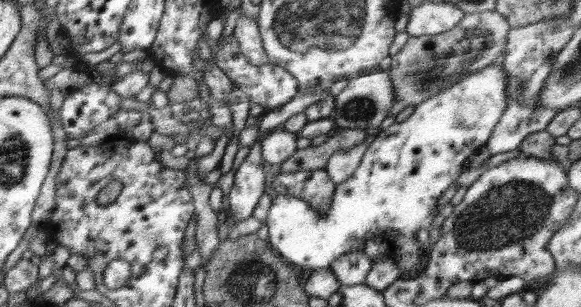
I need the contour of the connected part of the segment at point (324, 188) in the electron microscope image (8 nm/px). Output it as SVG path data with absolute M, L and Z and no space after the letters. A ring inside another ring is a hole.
M325 169L275 175L272 194L291 194L300 200L307 200L317 212L328 212L331 208L335 184L330 180Z

